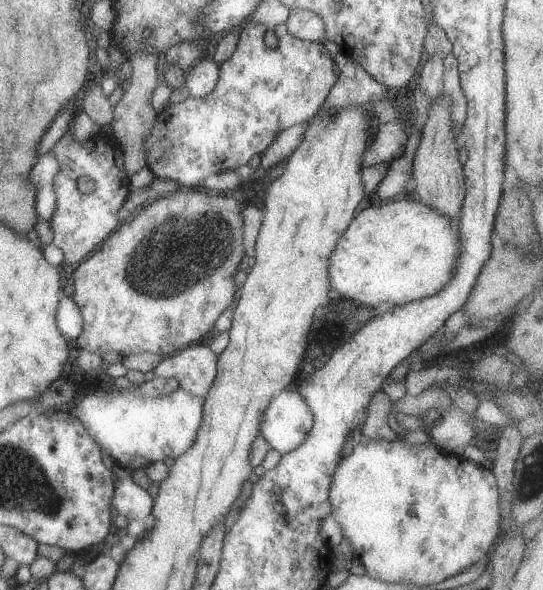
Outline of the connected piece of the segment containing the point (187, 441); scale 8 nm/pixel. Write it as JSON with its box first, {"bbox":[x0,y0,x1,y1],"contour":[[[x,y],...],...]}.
{"bbox":[70,385,204,471],"contour":[[[114,385],[108,392],[96,390],[78,396],[70,416],[80,420],[90,438],[98,444],[111,467],[119,466],[128,471],[145,469],[165,458],[182,456],[196,440],[203,418],[204,398],[193,396],[181,387],[158,398],[128,396]]]}

